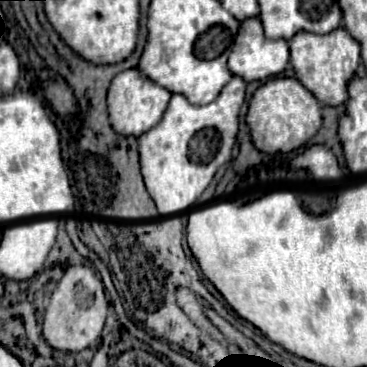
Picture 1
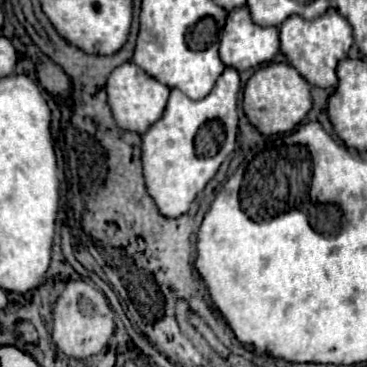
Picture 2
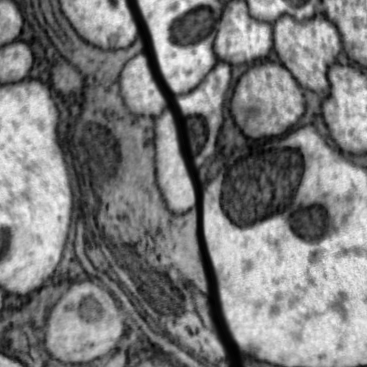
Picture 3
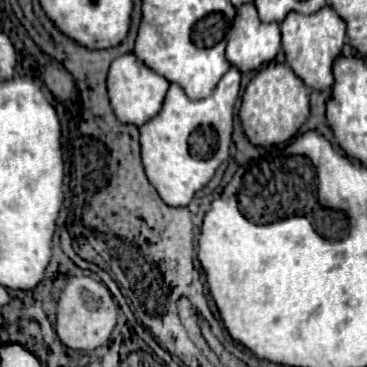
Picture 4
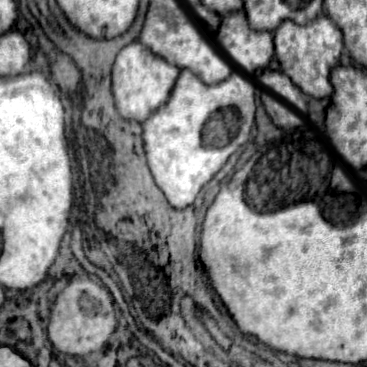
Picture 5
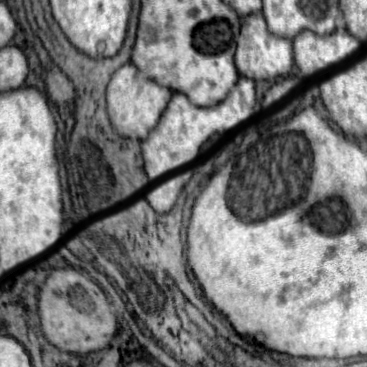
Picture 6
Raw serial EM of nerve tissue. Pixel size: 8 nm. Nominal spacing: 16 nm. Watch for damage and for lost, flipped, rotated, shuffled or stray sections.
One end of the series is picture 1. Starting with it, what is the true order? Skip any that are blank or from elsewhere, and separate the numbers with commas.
1, 4, 5, 2, 3, 6

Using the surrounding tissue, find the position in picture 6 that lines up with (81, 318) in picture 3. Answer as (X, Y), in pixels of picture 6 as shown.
(73, 307)

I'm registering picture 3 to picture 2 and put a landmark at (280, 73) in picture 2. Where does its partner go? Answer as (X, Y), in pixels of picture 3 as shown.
(273, 73)

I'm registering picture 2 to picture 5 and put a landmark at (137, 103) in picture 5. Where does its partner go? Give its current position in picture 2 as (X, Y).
(137, 117)

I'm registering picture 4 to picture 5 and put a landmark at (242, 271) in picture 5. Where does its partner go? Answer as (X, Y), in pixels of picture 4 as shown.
(239, 278)

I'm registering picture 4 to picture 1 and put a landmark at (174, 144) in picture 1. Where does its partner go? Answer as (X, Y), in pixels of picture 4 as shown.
(175, 139)

